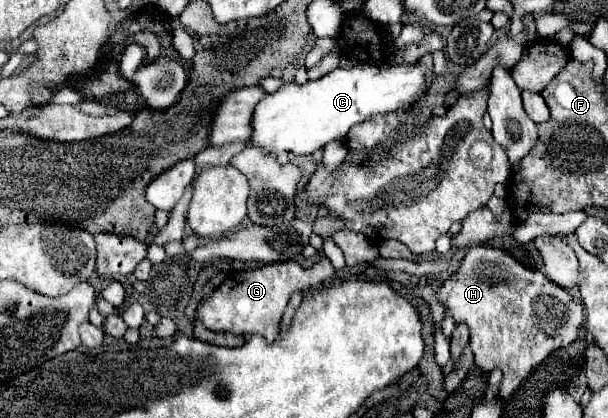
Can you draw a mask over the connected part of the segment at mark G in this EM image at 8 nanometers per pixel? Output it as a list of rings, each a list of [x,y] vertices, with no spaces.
[[[321,257],[313,267],[301,267],[297,261],[279,261],[251,271],[233,271],[215,293],[201,305],[199,317],[211,331],[229,331],[235,335],[263,335],[269,343],[277,339],[279,321],[295,291],[315,287],[327,277],[333,277],[335,269],[327,257]]]

